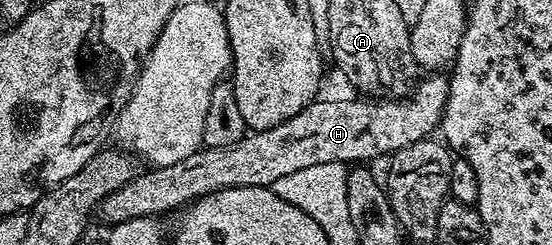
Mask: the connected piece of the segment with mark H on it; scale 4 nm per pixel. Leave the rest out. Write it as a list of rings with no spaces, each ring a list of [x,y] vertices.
[[[429,74],[414,87],[408,96],[400,100],[382,99],[378,102],[373,98],[357,98],[361,100],[312,100],[307,107],[299,110],[295,118],[287,118],[287,122],[279,122],[279,126],[271,126],[271,130],[262,132],[250,131],[235,146],[226,148],[200,147],[197,151],[187,154],[183,162],[175,162],[162,168],[150,167],[138,171],[137,176],[107,198],[99,209],[99,216],[112,226],[119,222],[127,222],[131,218],[157,216],[171,208],[180,209],[209,192],[218,192],[220,188],[272,188],[279,178],[287,178],[287,174],[295,174],[295,170],[307,170],[307,166],[320,164],[344,164],[350,162],[369,162],[376,156],[388,158],[400,148],[411,146],[420,140],[430,139],[438,131],[441,116],[445,113],[449,98],[449,81],[444,75]]]

